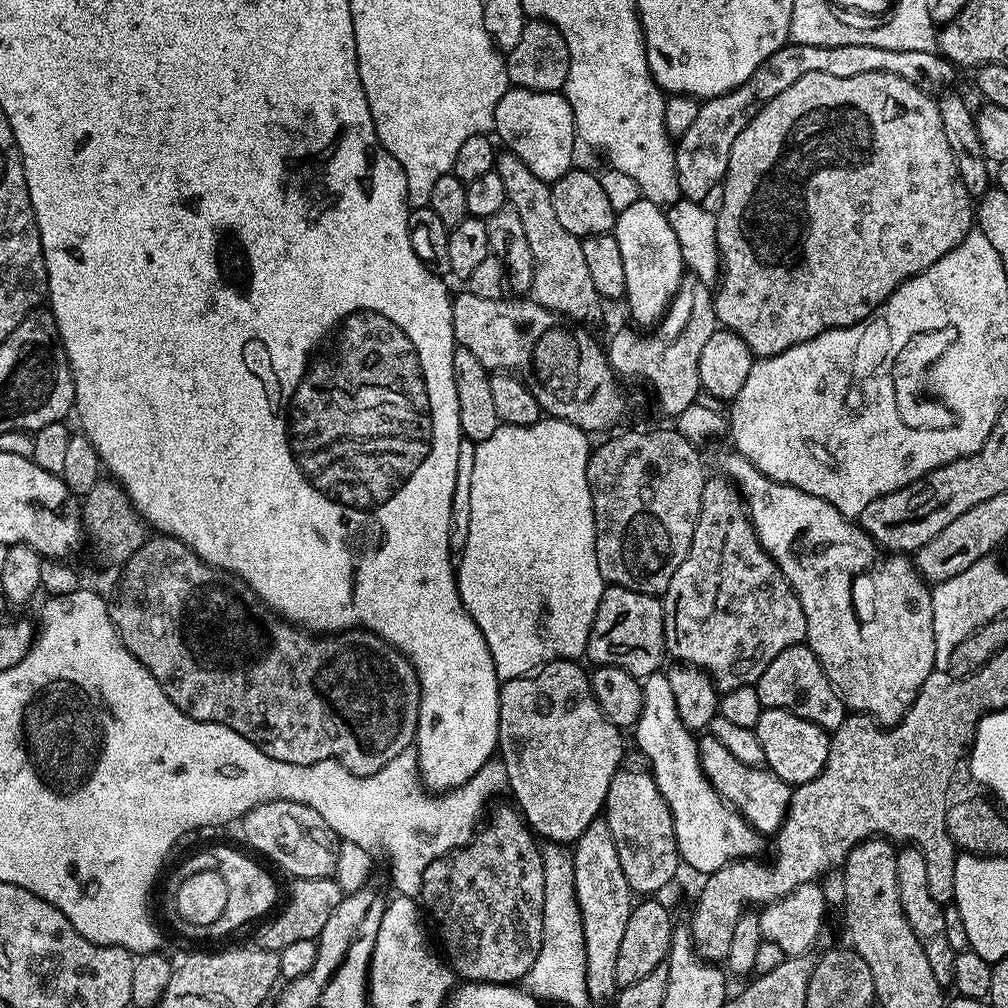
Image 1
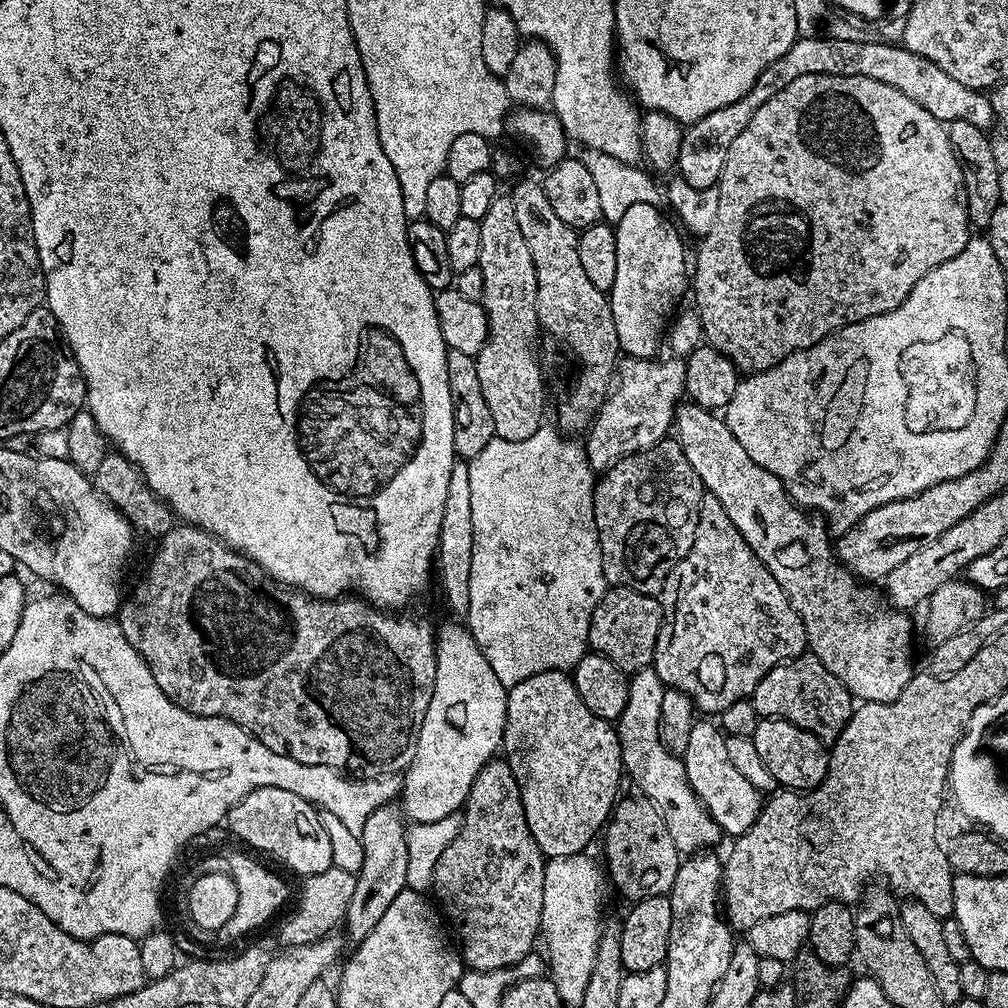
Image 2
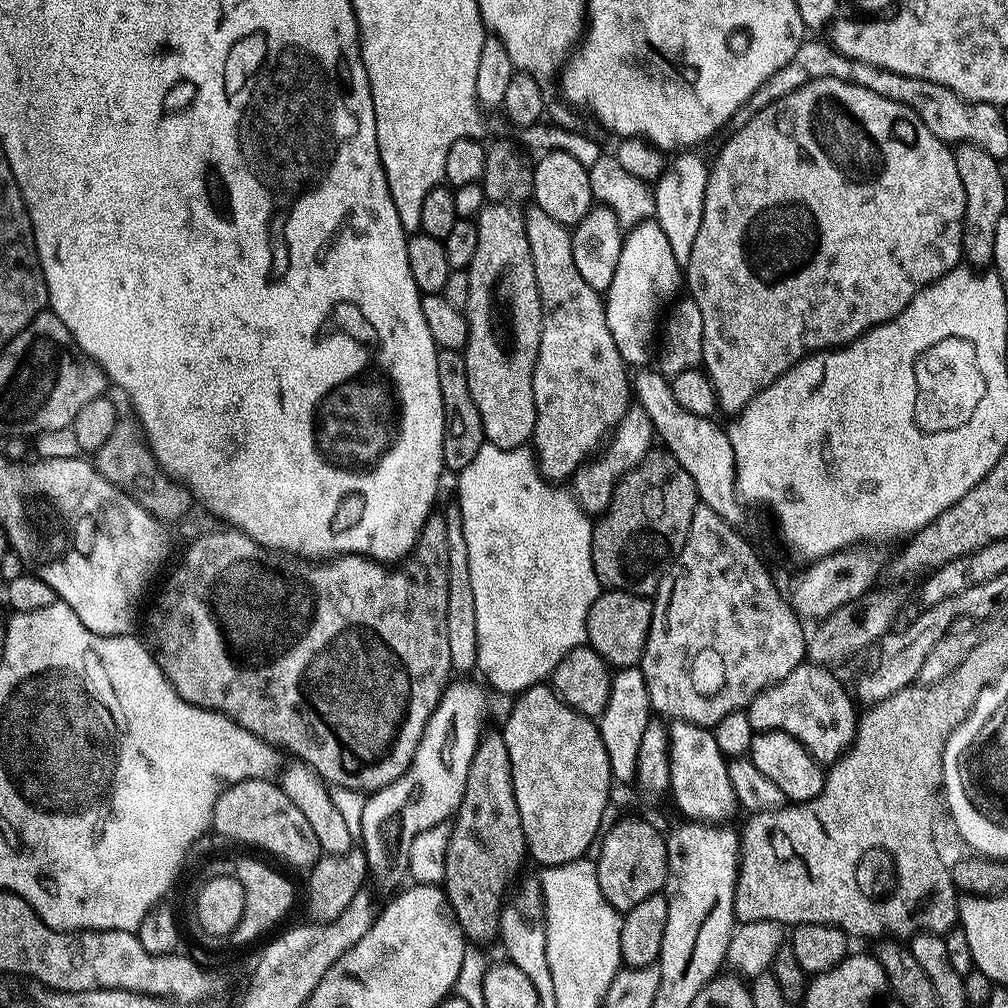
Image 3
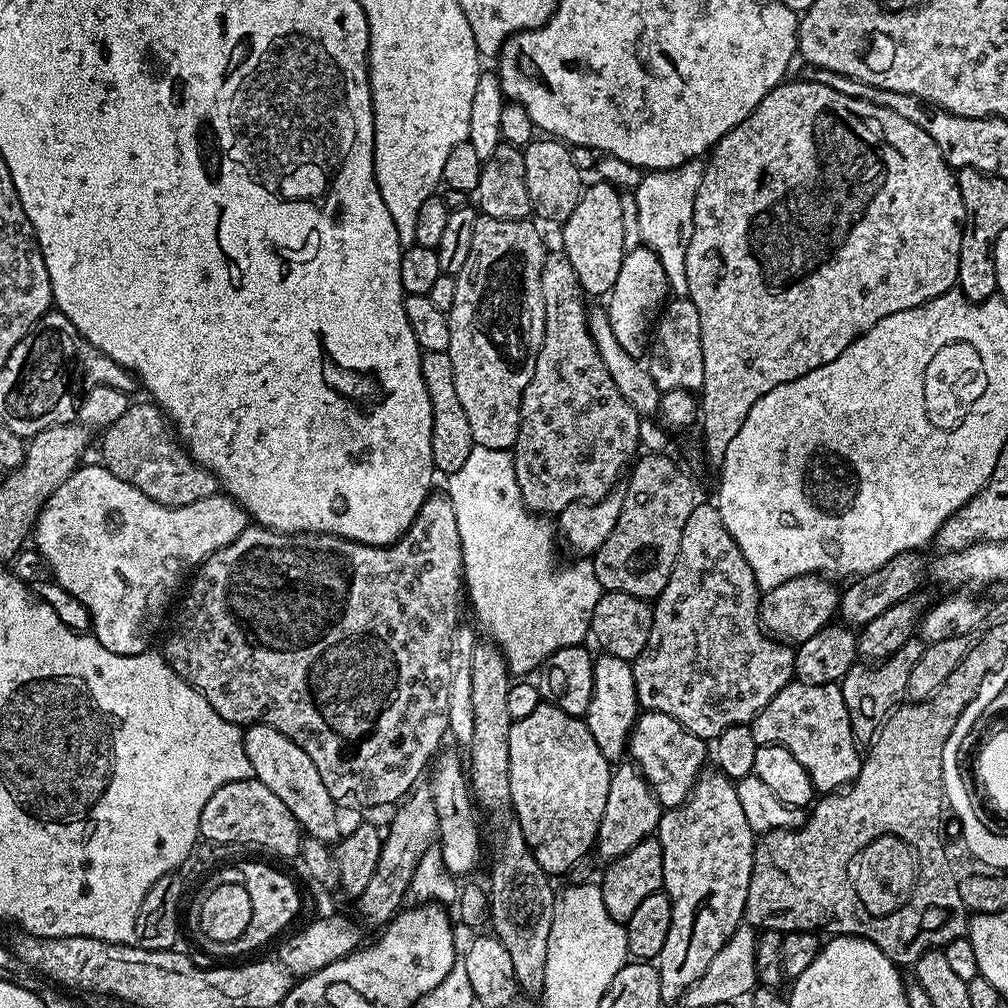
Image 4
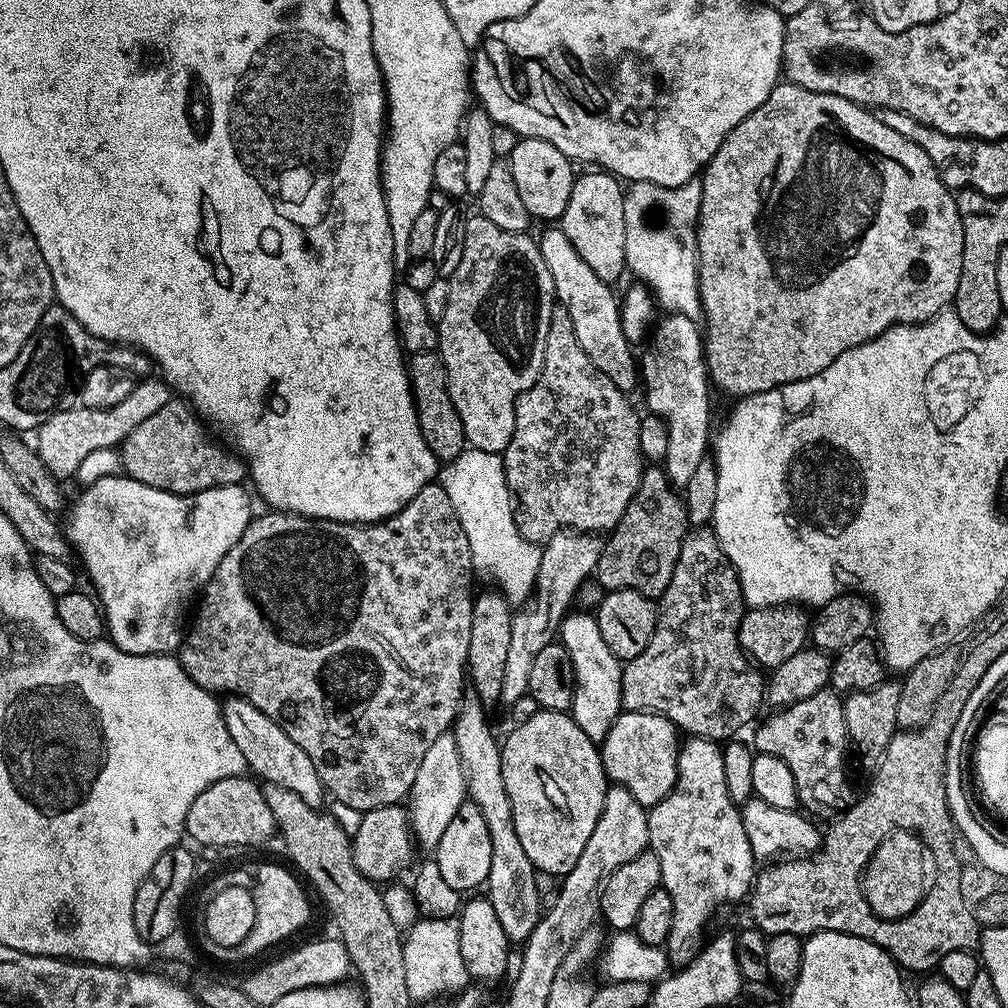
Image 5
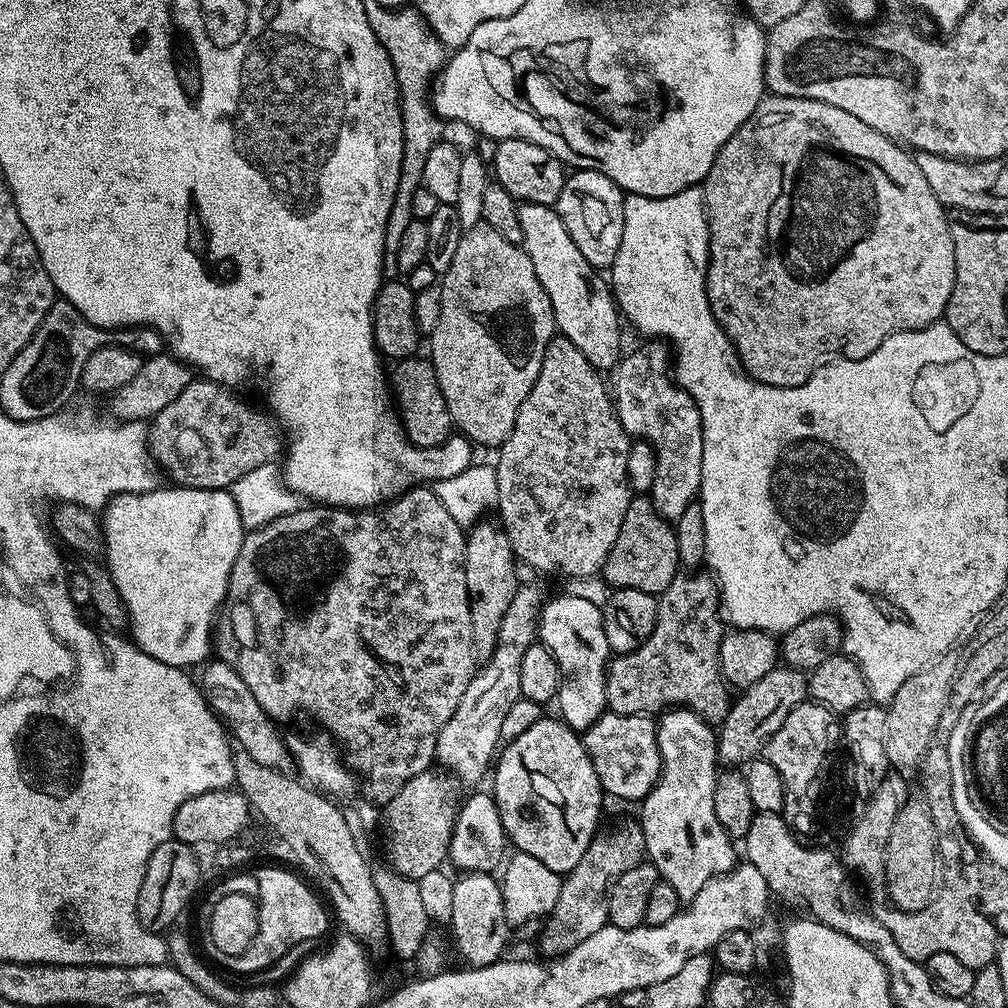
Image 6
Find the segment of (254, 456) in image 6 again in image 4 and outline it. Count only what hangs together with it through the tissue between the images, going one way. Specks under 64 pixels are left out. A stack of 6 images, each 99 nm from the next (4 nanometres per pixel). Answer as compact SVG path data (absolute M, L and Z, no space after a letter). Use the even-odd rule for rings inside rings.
M155 402L148 404L129 403L126 414L118 418L118 422L111 424L109 428L103 429L100 440L100 456L105 468L110 470L122 482L130 482L146 498L158 502L162 506L177 508L178 506L190 506L190 502L202 502L202 498L210 498L217 495L218 481L215 472L206 470L188 453L187 447L178 439L169 419L164 414L164 409Z

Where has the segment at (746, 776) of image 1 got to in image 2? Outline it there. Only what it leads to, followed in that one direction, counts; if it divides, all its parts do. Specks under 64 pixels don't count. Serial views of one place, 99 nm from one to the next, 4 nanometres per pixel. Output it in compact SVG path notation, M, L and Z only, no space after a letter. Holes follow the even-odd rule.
M700 719L693 723L688 739L682 745L686 778L692 787L692 793L699 798L710 818L718 822L721 833L725 837L735 838L746 834L746 830L754 826L762 807L762 795L760 796L759 790L736 769L734 758L726 754L725 733L721 732L713 721L712 724L708 721L711 719Z

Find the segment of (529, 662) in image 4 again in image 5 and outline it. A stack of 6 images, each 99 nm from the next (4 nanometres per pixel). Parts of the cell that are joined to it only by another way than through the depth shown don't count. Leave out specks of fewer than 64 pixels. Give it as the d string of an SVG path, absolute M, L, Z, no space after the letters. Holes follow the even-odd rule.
M469 447L460 453L458 459L443 465L438 483L444 487L446 494L450 494L458 522L462 522L462 530L466 530L466 538L472 543L475 575L493 580L497 584L493 585L509 605L523 605L536 587L540 548L524 540L516 525L514 497L506 482L503 455Z

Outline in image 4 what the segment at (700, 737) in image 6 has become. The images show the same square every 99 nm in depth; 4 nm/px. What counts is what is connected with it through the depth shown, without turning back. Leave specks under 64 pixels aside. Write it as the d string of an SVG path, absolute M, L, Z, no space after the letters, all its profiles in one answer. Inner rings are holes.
M719 770L705 771L679 806L661 815L654 836L662 846L663 891L672 903L670 934L658 957L662 998L670 1006L683 1001L685 990L706 974L714 954L741 927L757 837L738 803L735 783Z

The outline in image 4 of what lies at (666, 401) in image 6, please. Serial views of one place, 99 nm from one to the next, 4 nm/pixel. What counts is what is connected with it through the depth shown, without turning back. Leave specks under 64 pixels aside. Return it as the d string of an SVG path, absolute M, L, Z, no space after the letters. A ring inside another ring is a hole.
M672 298L665 303L654 325L646 367L661 393L672 390L696 392L702 386L702 322L698 306L694 306L692 300Z

